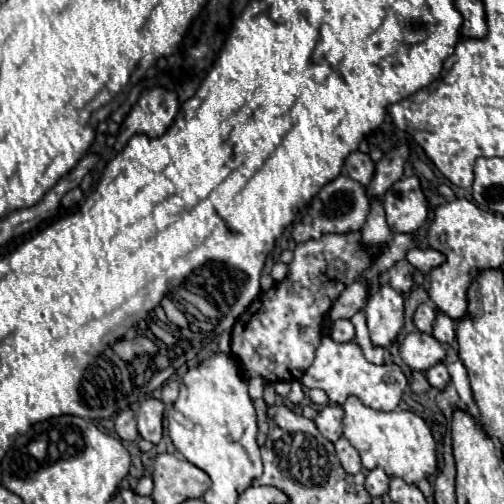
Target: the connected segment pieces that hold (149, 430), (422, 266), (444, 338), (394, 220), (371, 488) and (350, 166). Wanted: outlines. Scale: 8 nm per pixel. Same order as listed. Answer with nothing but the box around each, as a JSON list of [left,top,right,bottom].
[[138,398,164,444],[406,248,446,276],[432,312,454,344],[382,176,428,232],[366,468,390,498],[344,152,374,186]]

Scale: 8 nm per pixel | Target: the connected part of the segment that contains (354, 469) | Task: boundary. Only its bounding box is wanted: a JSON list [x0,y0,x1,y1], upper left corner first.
[334,438,362,474]

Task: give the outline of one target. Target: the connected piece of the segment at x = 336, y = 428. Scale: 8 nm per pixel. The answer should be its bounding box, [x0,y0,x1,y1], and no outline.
[316,404,344,442]

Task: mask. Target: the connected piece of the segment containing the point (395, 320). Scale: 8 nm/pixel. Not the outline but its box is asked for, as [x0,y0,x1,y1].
[364,286,404,348]

